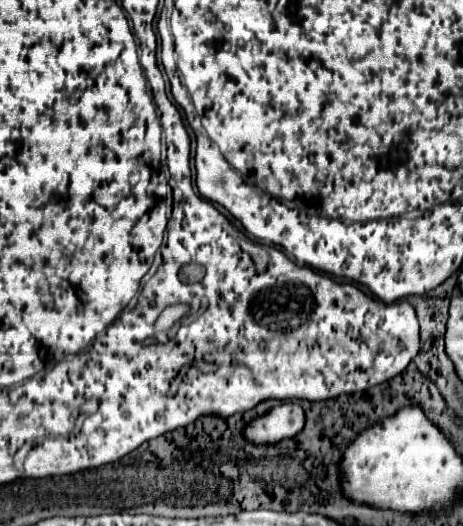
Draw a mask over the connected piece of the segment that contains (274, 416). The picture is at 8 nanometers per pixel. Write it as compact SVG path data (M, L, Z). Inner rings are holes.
M295 403L273 407L267 415L257 417L247 425L245 437L253 443L277 443L287 437L295 437L305 425L303 409Z

